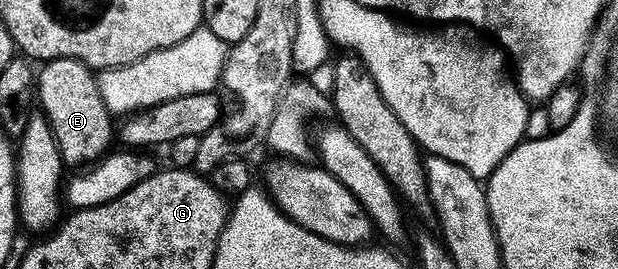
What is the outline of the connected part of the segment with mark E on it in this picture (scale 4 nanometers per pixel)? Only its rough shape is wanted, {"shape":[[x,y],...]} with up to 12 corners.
{"shape":[[57,57],[35,97],[62,162],[85,167],[115,141],[97,73]]}

